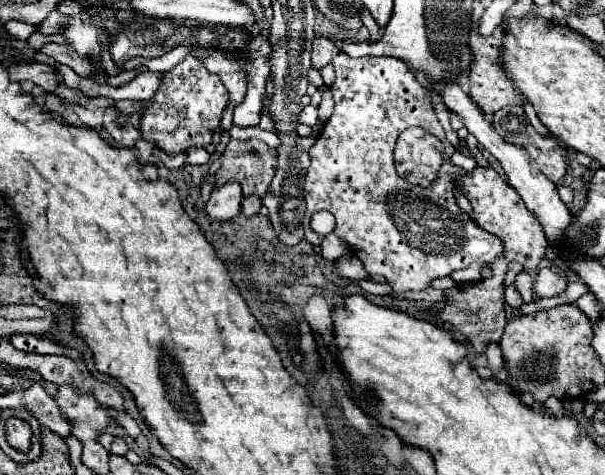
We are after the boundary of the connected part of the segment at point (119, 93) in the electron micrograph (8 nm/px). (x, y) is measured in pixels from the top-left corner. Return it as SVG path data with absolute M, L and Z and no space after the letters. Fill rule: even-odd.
M58 64L58 70L60 70L60 76L64 78L64 82L68 86L78 86L82 88L82 92L90 98L94 96L106 96L106 98L112 98L112 100L150 100L154 94L156 94L156 88L160 86L162 82L162 76L160 72L144 72L144 74L138 74L132 82L124 84L124 86L98 86L94 82L90 82L88 78L82 78L78 74L74 74L72 68L68 66L60 66Z

